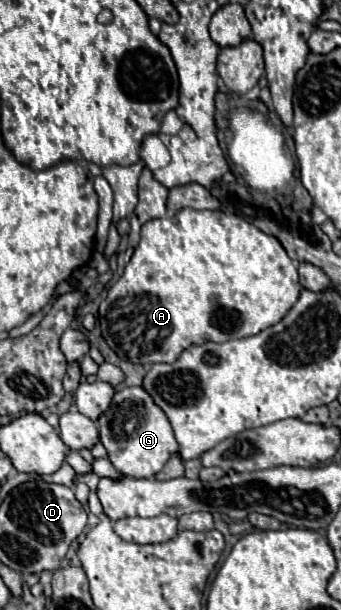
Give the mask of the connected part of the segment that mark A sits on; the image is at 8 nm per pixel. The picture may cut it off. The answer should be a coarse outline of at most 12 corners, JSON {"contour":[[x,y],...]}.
{"contour":[[236,214],[142,226],[98,320],[172,364],[298,300],[296,264]]}

